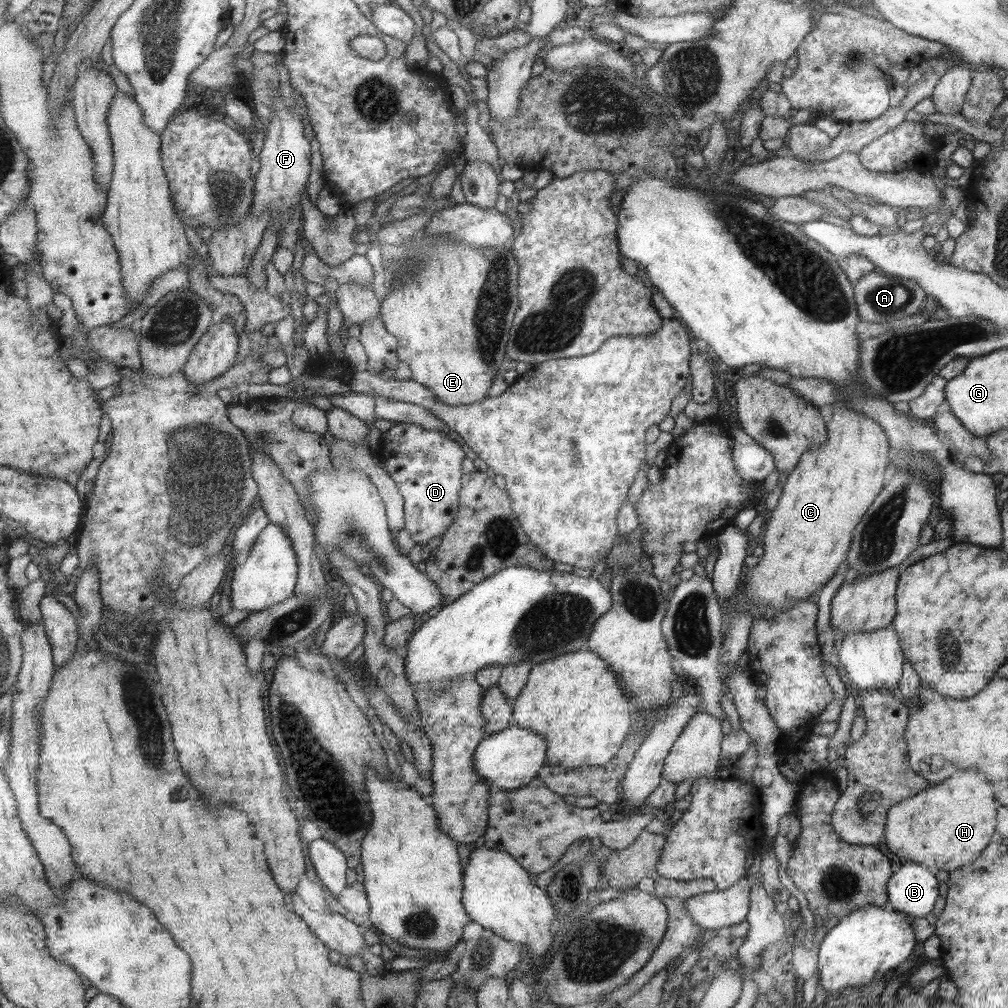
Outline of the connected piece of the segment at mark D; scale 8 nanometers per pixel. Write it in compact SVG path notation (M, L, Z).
M399 423L381 434L379 446L372 451L377 465L389 475L397 486L403 499L403 518L405 530L417 547L425 547L430 538L441 538L445 529L457 518L457 507L460 506L459 480L461 480L461 460L469 454L463 454L461 446L449 440L444 432L437 429L424 429L421 425Z

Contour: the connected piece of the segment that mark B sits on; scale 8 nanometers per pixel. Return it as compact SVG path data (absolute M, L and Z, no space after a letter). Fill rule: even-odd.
M902 863L888 880L887 893L891 909L909 918L925 918L937 899L937 880L923 865Z

